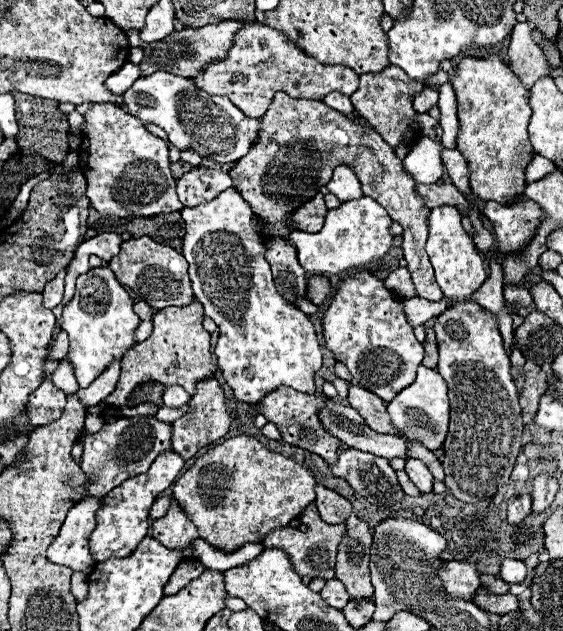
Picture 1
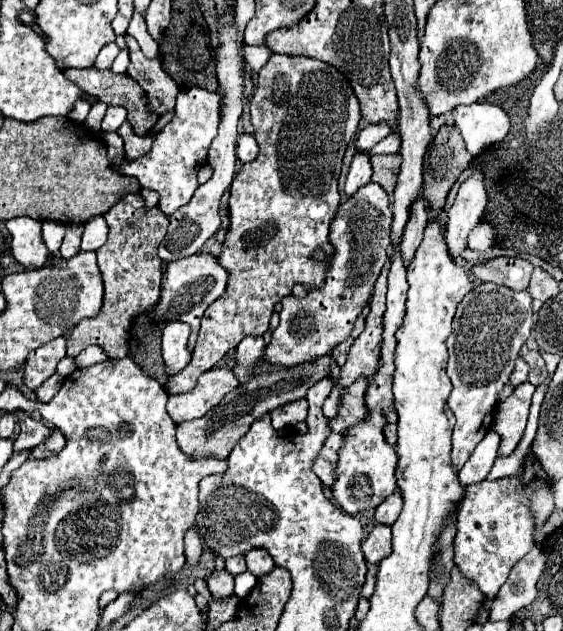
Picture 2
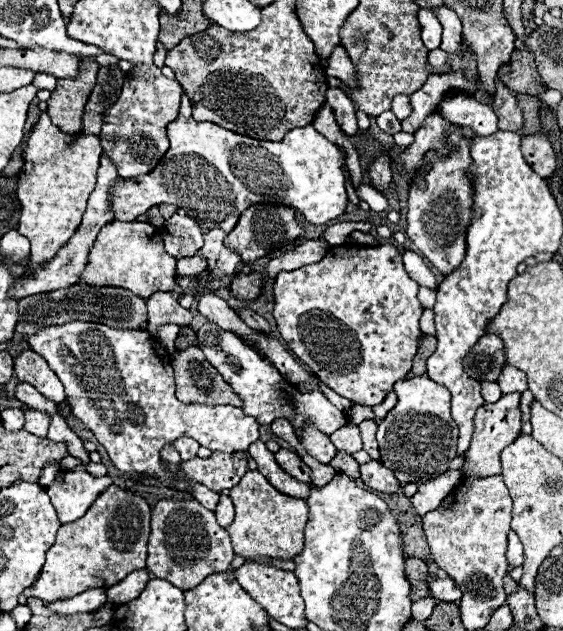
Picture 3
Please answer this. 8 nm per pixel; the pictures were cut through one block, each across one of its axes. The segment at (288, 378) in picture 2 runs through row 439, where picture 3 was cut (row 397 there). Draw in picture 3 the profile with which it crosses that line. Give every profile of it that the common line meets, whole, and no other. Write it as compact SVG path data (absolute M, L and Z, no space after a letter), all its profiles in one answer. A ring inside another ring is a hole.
M200 348L177 350L171 355L176 374L176 398L186 404L242 406L238 394L222 380L218 370L204 358Z

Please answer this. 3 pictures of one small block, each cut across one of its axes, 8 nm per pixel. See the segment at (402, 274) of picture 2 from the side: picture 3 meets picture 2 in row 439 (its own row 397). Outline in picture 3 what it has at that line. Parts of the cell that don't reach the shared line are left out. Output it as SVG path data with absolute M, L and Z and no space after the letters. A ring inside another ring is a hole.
M356 244L330 246L328 254L320 262L308 264L308 266L290 270L290 272L280 272L276 276L276 280L274 280L274 318L276 318L276 324L278 324L280 336L288 342L288 348L316 374L318 380L322 380L336 394L348 398L354 404L376 406L392 390L392 384L402 380L412 368L412 360L414 360L416 350L418 350L418 336L422 334L420 326L418 326L418 320L420 320L422 310L424 310L422 304L418 302L416 294L418 294L418 284L406 274L404 264L402 264L402 254L396 250L396 246L392 246L392 244L380 244L380 246L374 246L374 248L364 248L356 246Z

